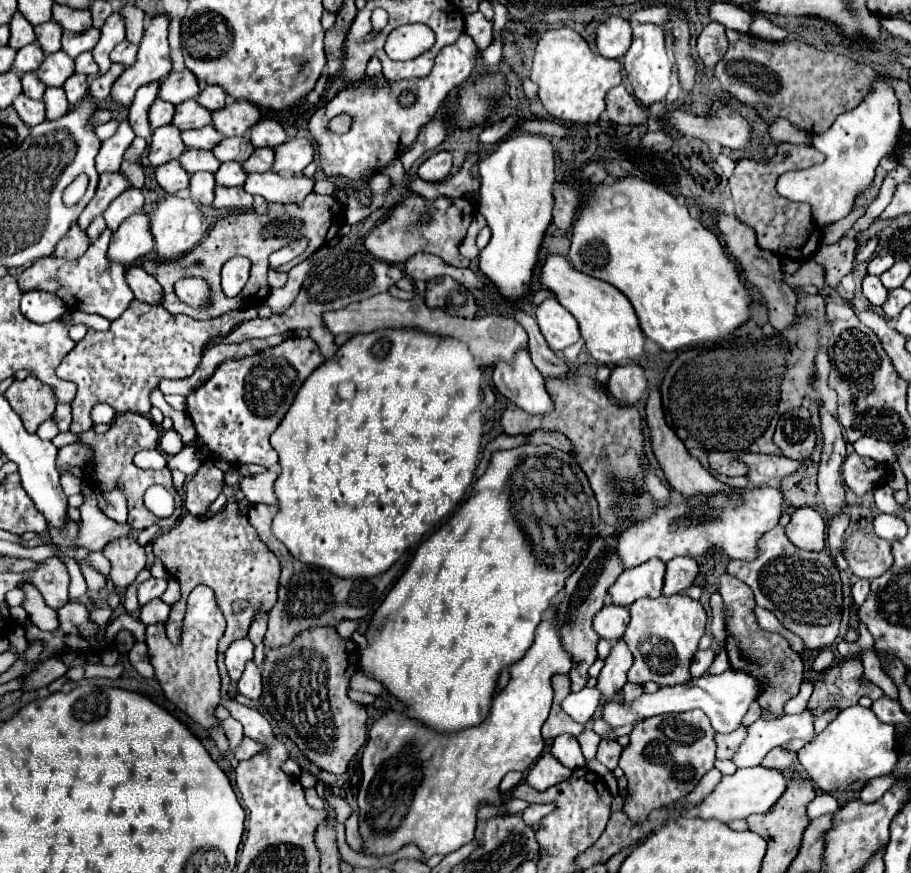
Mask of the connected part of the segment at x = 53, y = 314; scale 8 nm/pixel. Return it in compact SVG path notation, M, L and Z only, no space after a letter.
M26 291L20 309L22 315L34 323L50 323L68 311L62 299L56 299L56 295L50 295L48 291Z

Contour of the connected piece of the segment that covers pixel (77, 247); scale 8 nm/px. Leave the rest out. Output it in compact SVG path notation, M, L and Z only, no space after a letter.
M72 225L70 231L56 245L56 253L60 257L66 257L66 259L82 257L86 249L88 249L88 237L86 237L86 233L78 225Z

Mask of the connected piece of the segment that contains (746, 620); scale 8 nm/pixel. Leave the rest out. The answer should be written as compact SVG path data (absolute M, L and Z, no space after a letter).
M722 575L718 579L718 593L722 595L724 603L728 605L728 637L726 637L726 651L730 657L730 663L734 669L744 671L760 679L766 687L764 693L758 697L758 703L762 709L774 713L774 715L784 715L782 707L784 703L794 697L798 692L803 678L803 661L798 655L788 647L788 641L776 633L766 633L758 627L756 617L754 617L754 595L746 583L742 583L736 577Z

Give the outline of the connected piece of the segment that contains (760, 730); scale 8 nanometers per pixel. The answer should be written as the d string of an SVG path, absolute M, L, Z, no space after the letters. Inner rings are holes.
M810 709L798 715L774 717L770 721L758 719L756 723L752 723L748 727L748 737L734 755L734 763L738 767L756 767L762 763L770 749L780 747L794 737L804 739L806 743L814 741L814 715Z

